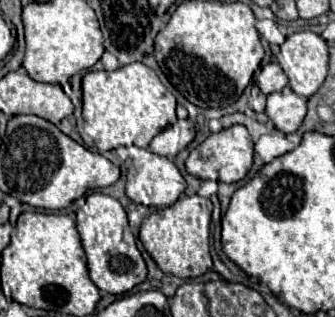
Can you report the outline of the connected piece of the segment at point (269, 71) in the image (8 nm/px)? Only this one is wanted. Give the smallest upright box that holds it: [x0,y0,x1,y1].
[256,63,288,95]

